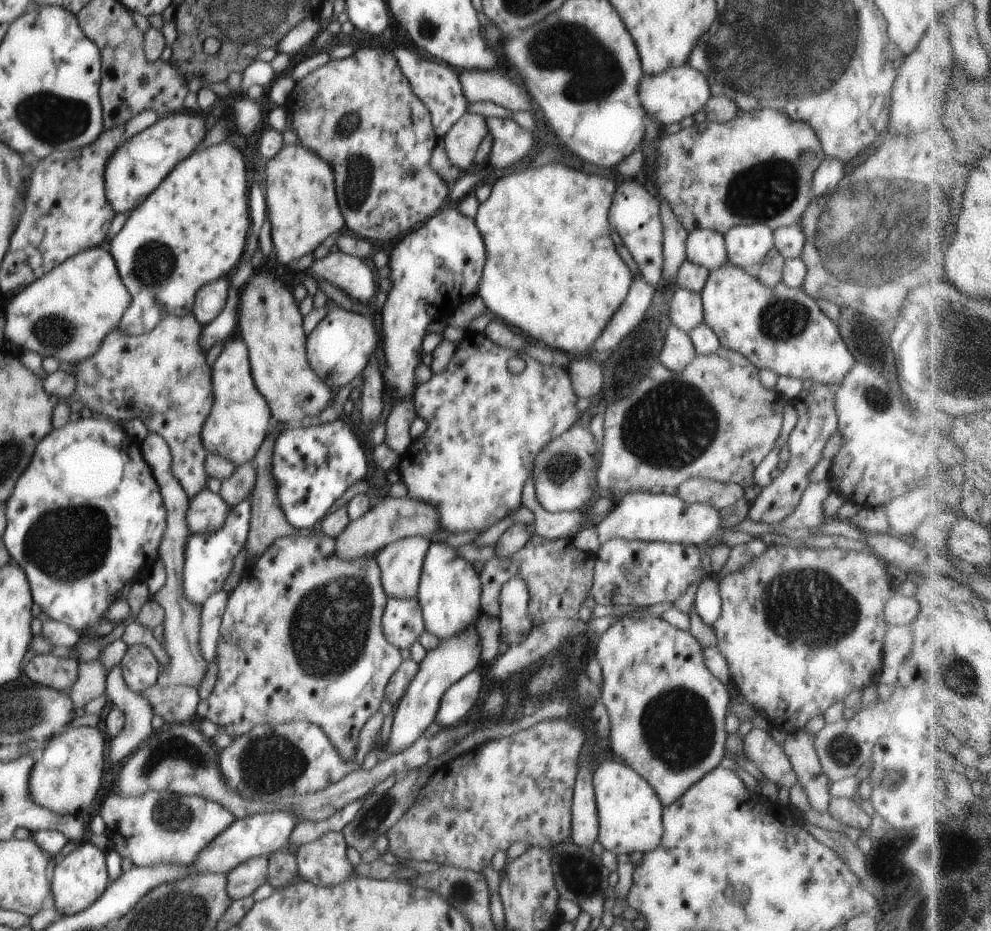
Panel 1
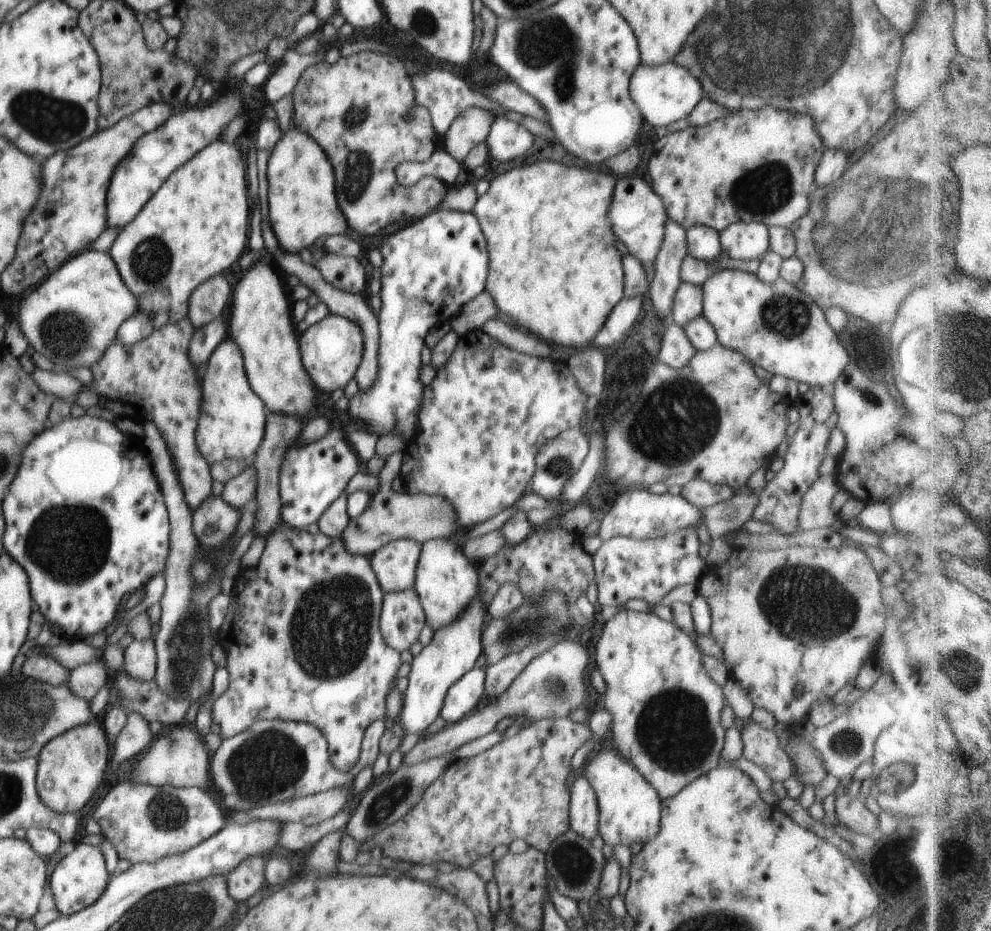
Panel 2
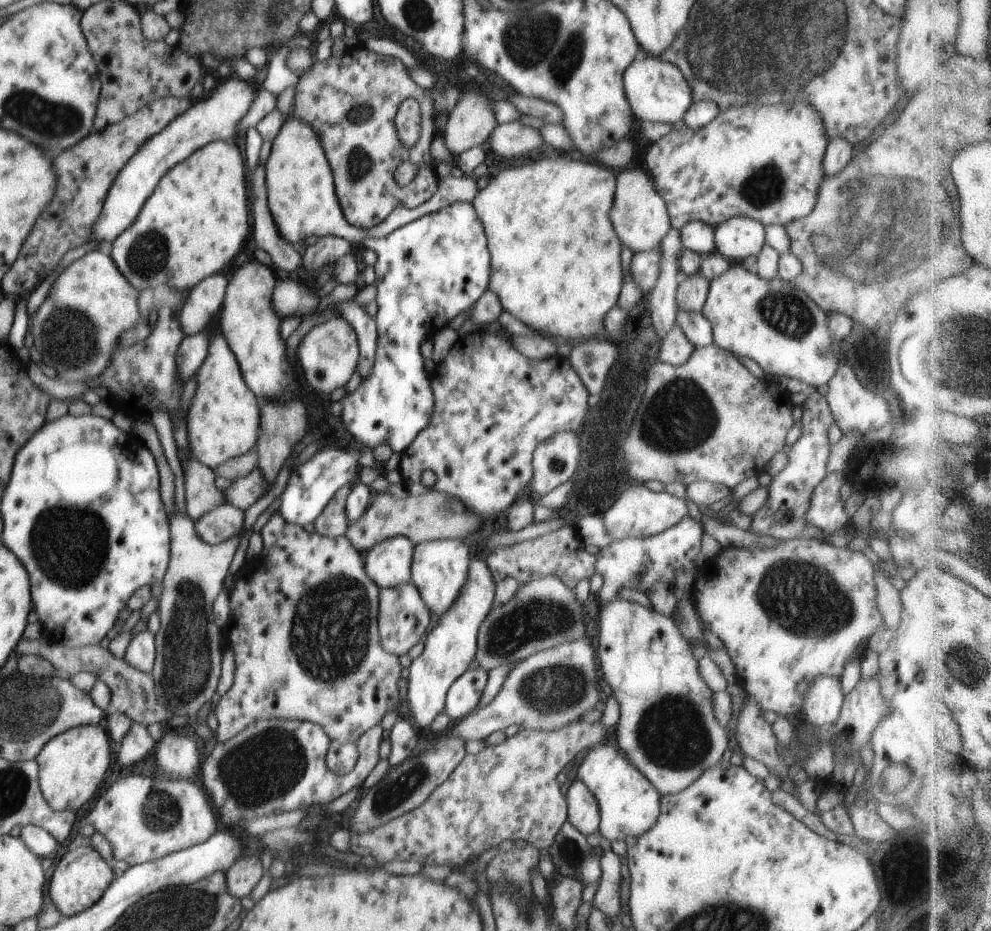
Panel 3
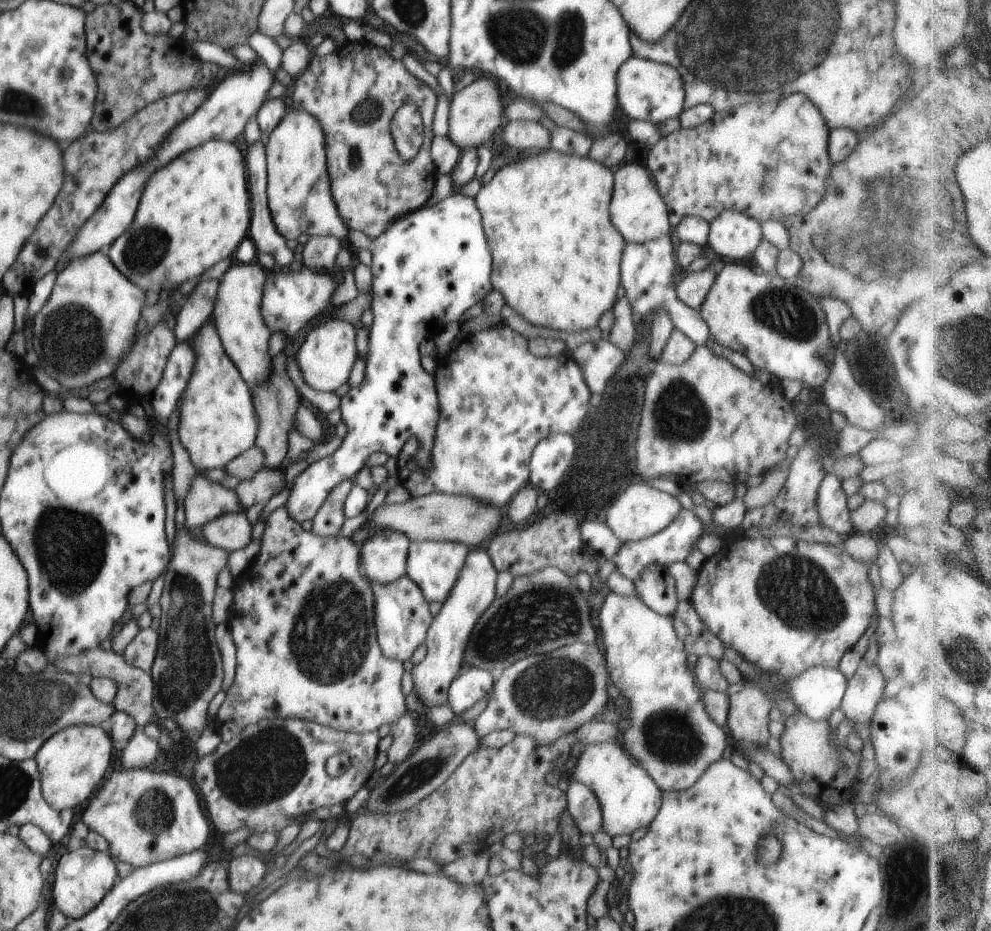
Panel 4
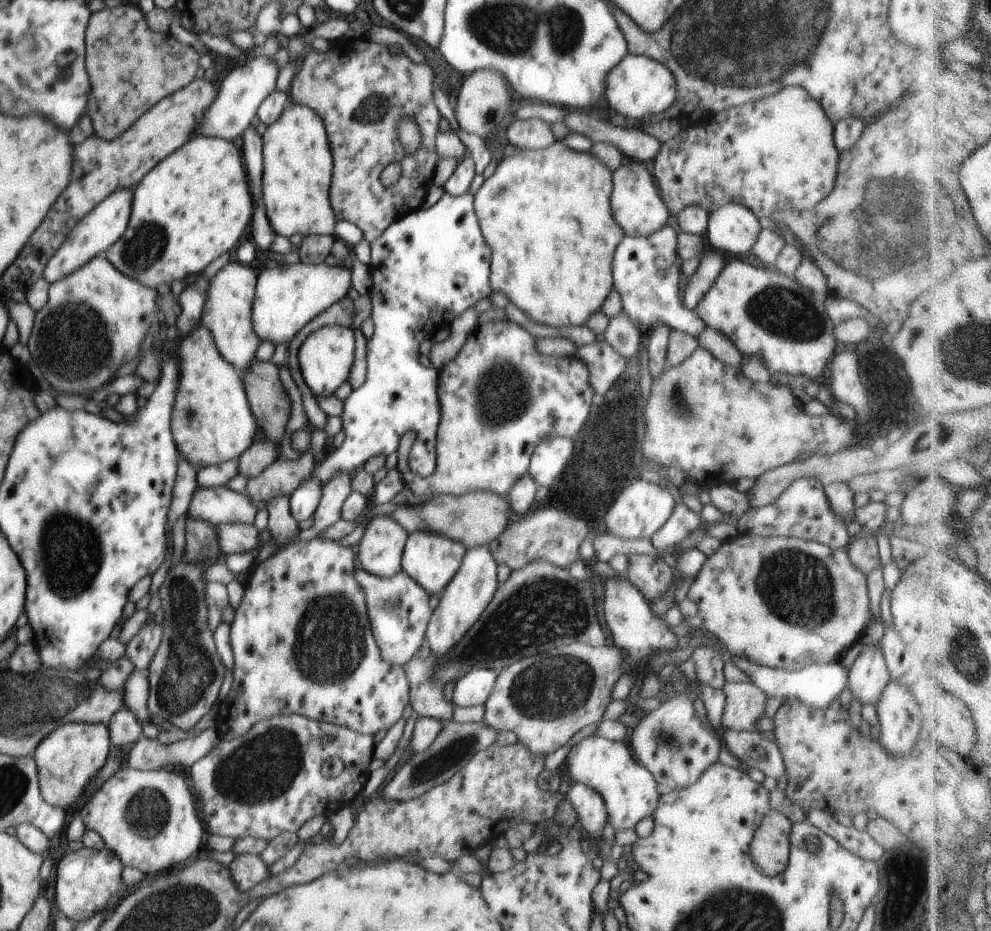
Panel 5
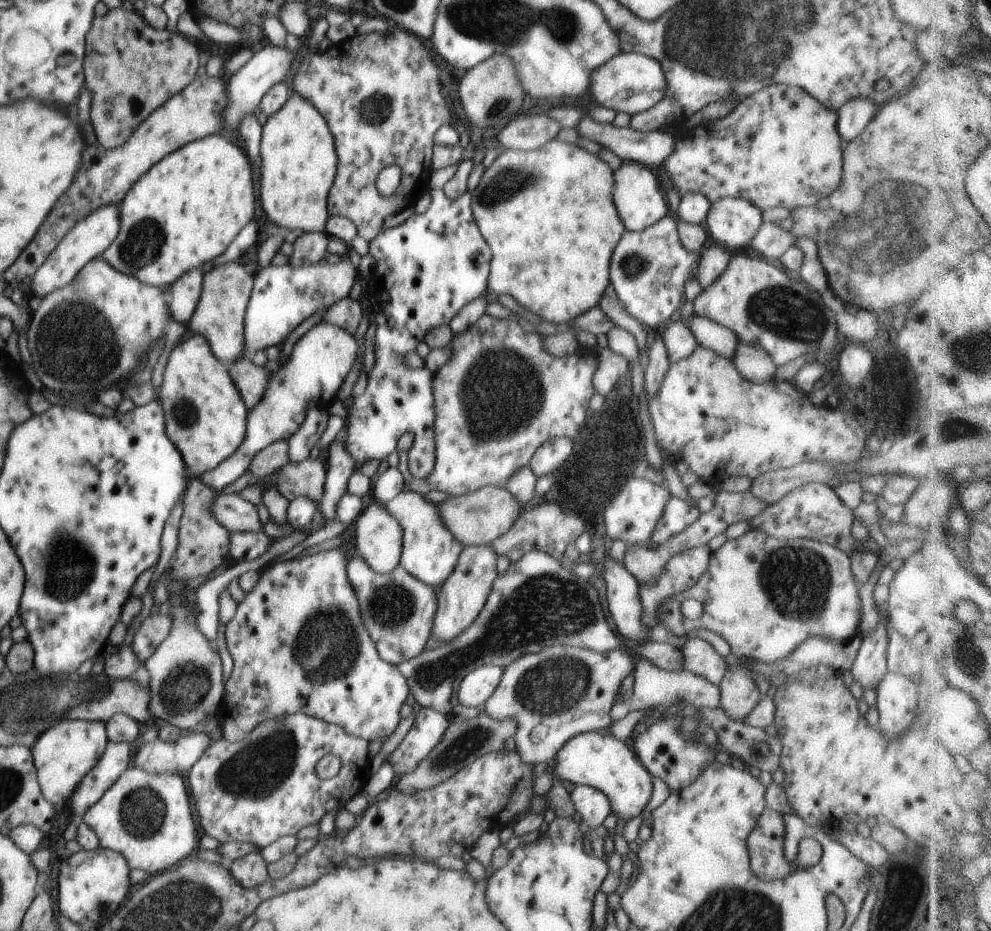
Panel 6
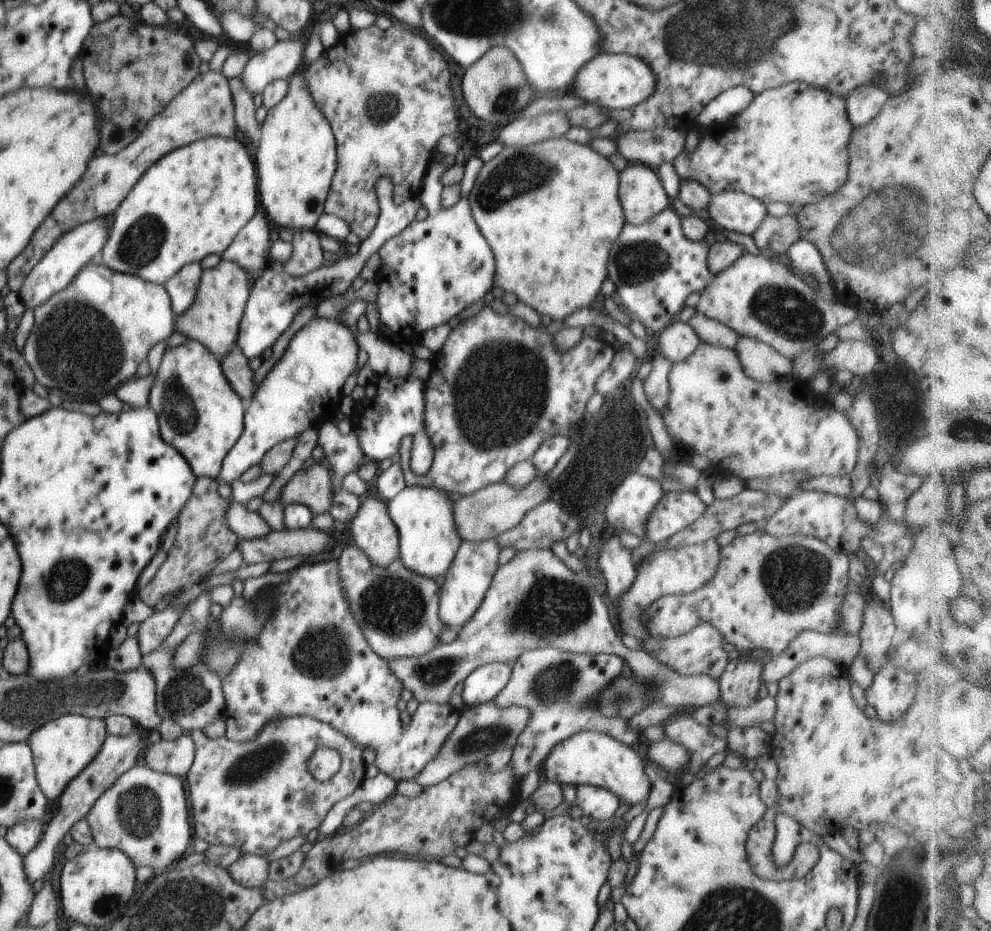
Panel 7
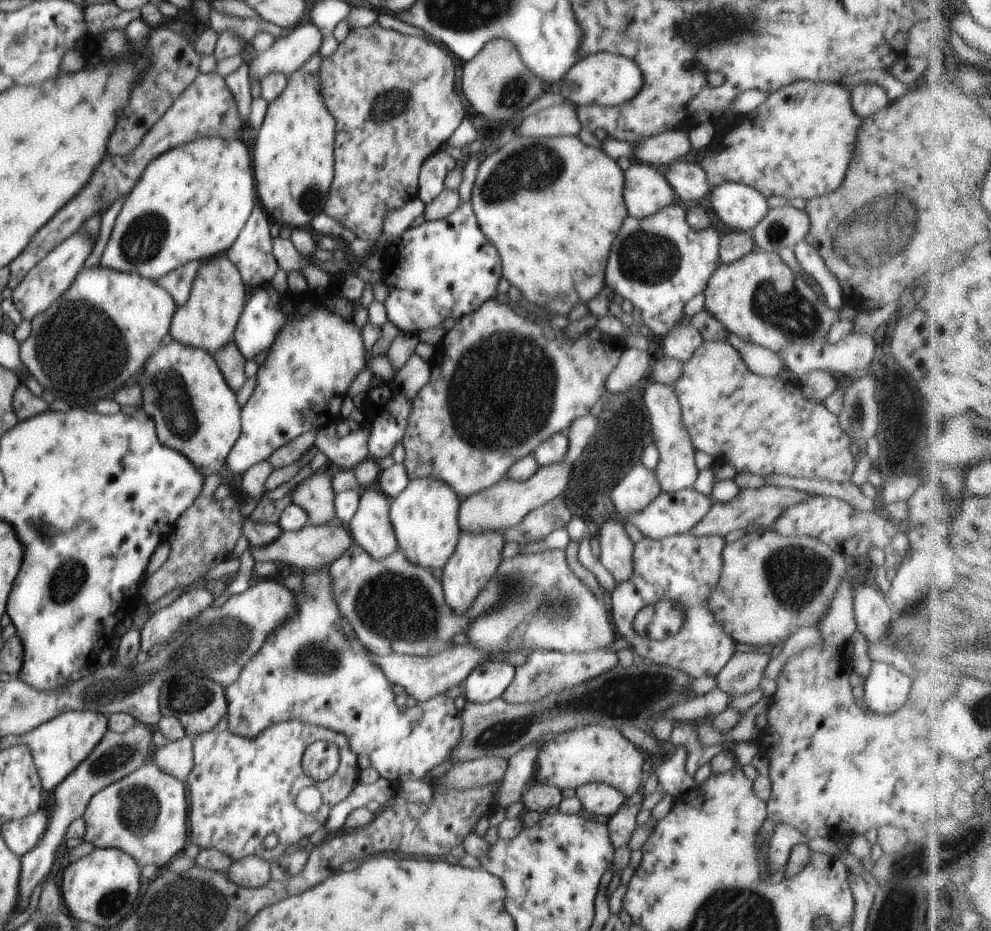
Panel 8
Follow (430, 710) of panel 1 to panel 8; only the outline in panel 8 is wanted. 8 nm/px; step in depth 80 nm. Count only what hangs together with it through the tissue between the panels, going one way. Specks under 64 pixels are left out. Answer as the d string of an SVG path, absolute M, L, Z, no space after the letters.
M460 531L460 536L448 562L443 566L441 583L443 593L448 606L460 614L469 609L487 582L495 575L503 561L503 546L505 545L504 533L486 531L483 533L471 533Z

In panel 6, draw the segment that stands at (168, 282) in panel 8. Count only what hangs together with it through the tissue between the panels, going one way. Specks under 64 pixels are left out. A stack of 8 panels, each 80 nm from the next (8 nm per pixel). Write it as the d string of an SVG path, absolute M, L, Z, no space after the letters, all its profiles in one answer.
M200 268L190 269L169 288L172 301L169 312L176 322L186 325L196 310L202 292L203 274Z

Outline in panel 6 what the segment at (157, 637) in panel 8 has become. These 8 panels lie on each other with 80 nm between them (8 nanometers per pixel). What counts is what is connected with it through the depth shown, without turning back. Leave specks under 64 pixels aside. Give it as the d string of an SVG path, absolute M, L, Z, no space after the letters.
M153 611L148 615L135 630L132 648L136 651L141 664L154 654L154 651L160 646L161 642L170 634L173 623L173 616L161 614Z

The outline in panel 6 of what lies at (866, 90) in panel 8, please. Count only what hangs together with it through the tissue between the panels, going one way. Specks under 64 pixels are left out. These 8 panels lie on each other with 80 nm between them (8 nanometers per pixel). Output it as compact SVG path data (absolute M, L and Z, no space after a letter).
M858 97L846 101L838 110L837 120L842 143L845 145L855 139L879 110L879 104L870 97Z

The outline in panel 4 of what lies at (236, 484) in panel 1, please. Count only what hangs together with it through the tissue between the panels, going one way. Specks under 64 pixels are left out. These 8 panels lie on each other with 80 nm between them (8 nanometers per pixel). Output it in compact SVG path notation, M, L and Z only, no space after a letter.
M264 466L251 479L244 479L235 489L242 508L254 512L282 489L290 488L286 471L282 467L275 469Z

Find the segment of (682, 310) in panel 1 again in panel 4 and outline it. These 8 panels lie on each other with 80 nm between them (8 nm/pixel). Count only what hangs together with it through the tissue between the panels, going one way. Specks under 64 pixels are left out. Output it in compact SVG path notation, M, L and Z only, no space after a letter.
M712 265L697 272L690 272L675 288L678 299L687 307L699 311L710 287L713 285L716 272Z

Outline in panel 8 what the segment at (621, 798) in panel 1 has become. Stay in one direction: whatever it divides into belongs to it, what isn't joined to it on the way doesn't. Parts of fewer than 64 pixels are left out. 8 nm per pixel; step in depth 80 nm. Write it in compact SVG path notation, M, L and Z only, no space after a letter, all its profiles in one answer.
M586 725L553 736L545 740L539 748L537 756L538 772L536 778L538 783L555 786L561 791L564 788L575 788L588 783L608 783L615 789L624 793L626 798L632 796L638 789L643 787L646 774L642 771L646 754L641 749L632 744L618 729L605 727L602 725Z

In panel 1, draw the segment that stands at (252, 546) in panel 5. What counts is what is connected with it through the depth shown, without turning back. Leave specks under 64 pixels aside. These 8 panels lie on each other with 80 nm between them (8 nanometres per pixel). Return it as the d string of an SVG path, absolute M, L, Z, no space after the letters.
M205 489L189 498L186 522L191 532L210 534L224 526L228 512L229 505L218 493Z

